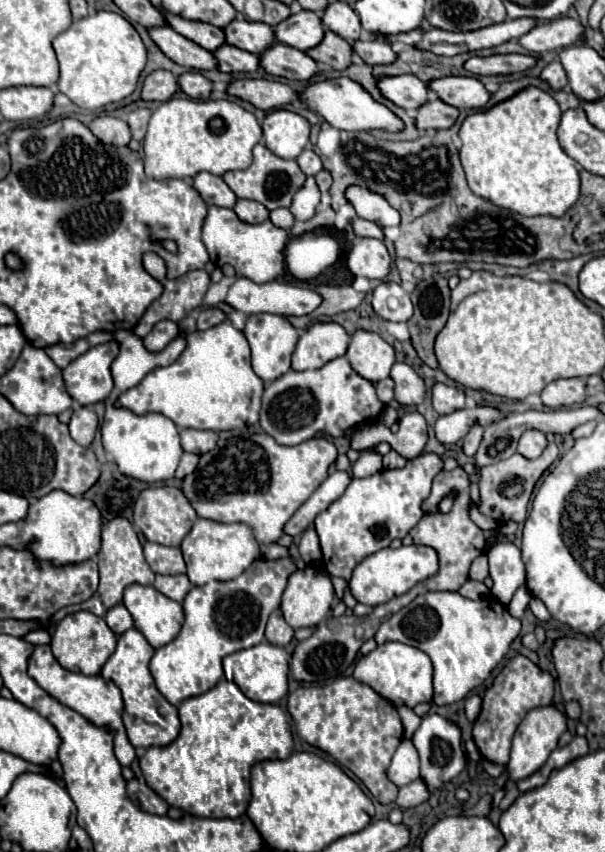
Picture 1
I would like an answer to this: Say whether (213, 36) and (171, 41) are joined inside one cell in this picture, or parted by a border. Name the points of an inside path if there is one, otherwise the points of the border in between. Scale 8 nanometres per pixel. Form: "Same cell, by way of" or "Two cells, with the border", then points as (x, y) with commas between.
Two cells, with the border (168, 25), (174, 31), (180, 33), (182, 37), (186, 37), (186, 39), (194, 41), (200, 47), (213, 52)

